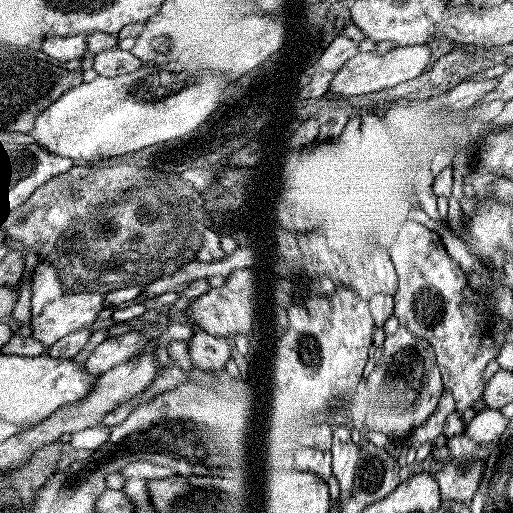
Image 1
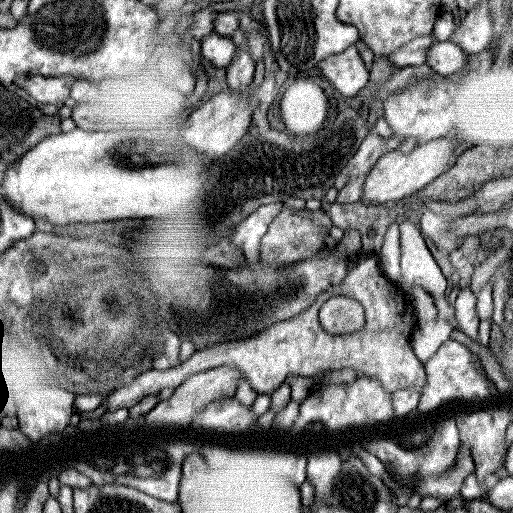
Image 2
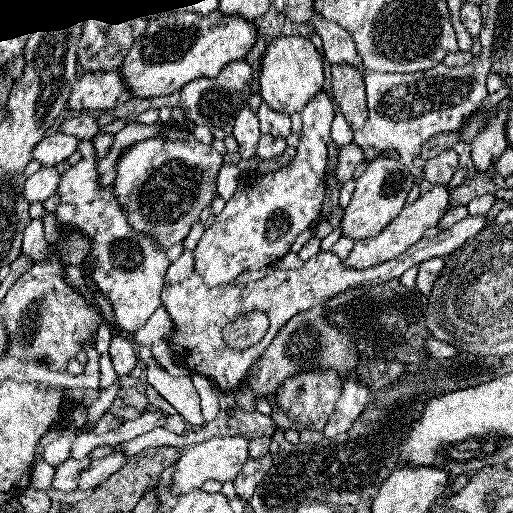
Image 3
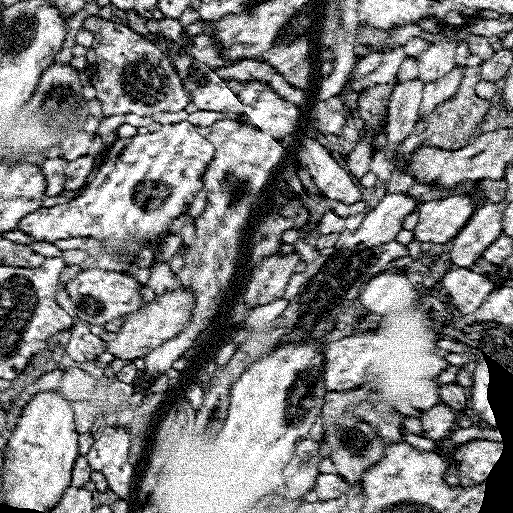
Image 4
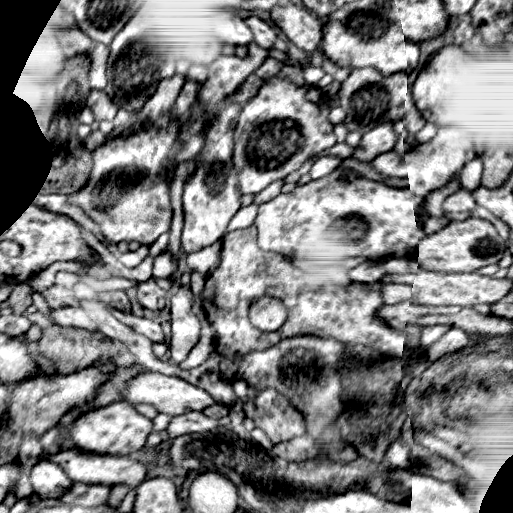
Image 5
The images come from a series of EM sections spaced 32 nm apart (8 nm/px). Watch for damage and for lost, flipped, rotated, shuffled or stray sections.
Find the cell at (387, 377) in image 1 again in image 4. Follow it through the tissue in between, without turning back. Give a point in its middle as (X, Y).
(125, 70)

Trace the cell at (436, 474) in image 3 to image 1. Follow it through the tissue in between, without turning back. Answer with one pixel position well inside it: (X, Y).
(240, 48)

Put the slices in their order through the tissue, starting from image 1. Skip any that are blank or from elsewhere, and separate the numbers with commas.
1, 2, 3, 5, 4

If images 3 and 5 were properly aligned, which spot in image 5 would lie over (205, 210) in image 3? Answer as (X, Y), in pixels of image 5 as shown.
(288, 178)

